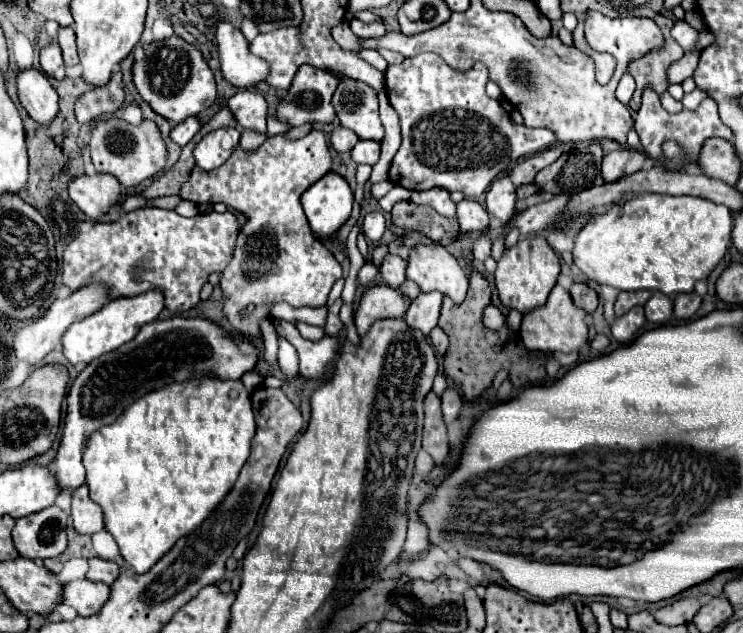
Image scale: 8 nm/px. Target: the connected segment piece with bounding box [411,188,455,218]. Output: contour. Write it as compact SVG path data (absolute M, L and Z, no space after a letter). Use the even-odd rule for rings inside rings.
M431 188L431 190L425 190L425 192L413 192L411 200L417 202L417 204L429 204L441 216L455 218L455 202L451 200L449 192L443 190L443 188Z

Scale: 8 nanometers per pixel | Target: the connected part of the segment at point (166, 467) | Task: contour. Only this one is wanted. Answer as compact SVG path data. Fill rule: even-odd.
M197 376L185 382L173 382L137 398L109 426L89 436L83 464L91 500L103 508L105 528L115 538L121 556L137 574L147 572L185 532L193 532L209 512L225 498L225 492L237 480L237 470L249 456L249 444L255 432L255 416L249 392L241 380L219 380L215 376Z

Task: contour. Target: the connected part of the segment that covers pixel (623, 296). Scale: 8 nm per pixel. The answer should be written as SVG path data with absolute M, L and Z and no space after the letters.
M641 290L641 292L619 292L619 296L615 300L615 314L621 316L633 306L643 306L645 300L649 300L649 296L651 296L651 292L645 292L645 290Z

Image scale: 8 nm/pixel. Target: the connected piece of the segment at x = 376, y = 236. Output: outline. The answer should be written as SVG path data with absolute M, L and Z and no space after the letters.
M371 212L363 218L363 234L369 240L373 240L373 242L381 240L383 232L385 232L385 218L381 212Z

